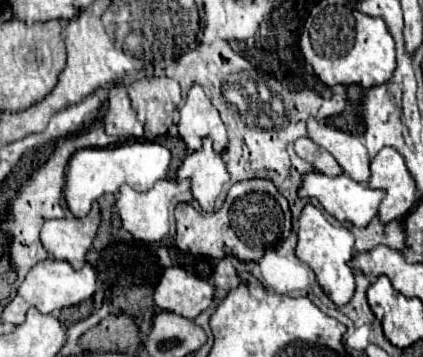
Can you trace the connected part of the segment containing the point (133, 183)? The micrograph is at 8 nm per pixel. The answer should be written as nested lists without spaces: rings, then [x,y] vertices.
[[[135,141],[119,147],[107,149],[83,149],[77,151],[67,167],[67,183],[65,183],[65,199],[73,217],[83,217],[89,213],[93,201],[103,197],[105,193],[117,193],[121,185],[129,185],[135,191],[149,191],[155,181],[163,179],[169,169],[171,153],[167,147],[151,141]]]

